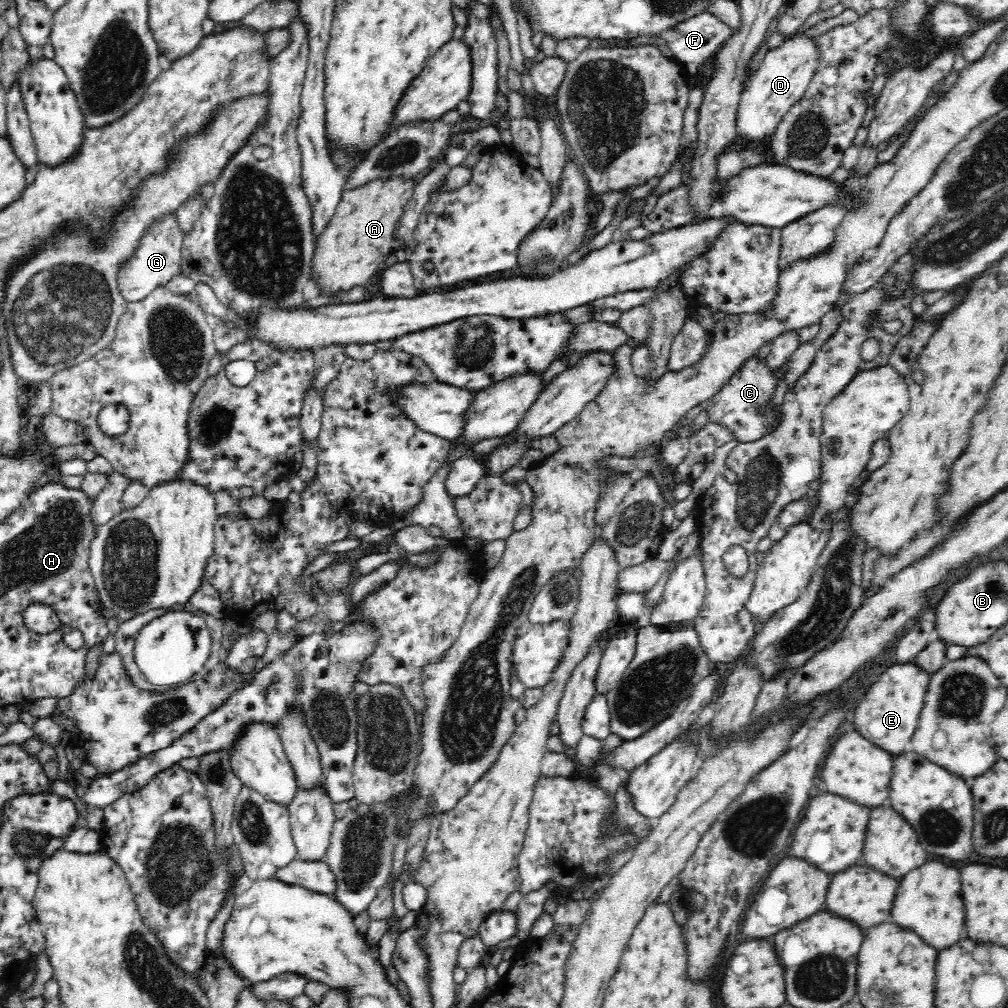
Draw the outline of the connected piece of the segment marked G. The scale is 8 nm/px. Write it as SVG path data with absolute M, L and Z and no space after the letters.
M174 213L164 217L159 224L154 224L144 233L139 250L131 260L119 270L119 291L130 302L139 302L149 296L158 287L164 287L175 275L181 272L181 246L185 236L180 233Z

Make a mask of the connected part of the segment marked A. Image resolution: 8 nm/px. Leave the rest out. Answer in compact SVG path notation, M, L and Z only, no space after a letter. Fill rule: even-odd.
M398 177L378 179L342 193L332 218L315 236L309 278L316 283L320 295L336 298L354 286L368 284L370 278L384 266L387 257L398 250L397 225L419 181L404 181Z

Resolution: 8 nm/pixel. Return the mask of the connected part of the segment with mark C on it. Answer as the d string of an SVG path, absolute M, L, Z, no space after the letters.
M754 354L744 365L729 378L729 382L708 401L700 404L708 412L708 423L718 423L729 427L736 441L753 442L762 435L769 434L775 426L779 411L771 409L771 398L776 391L777 378L765 364L764 358Z

